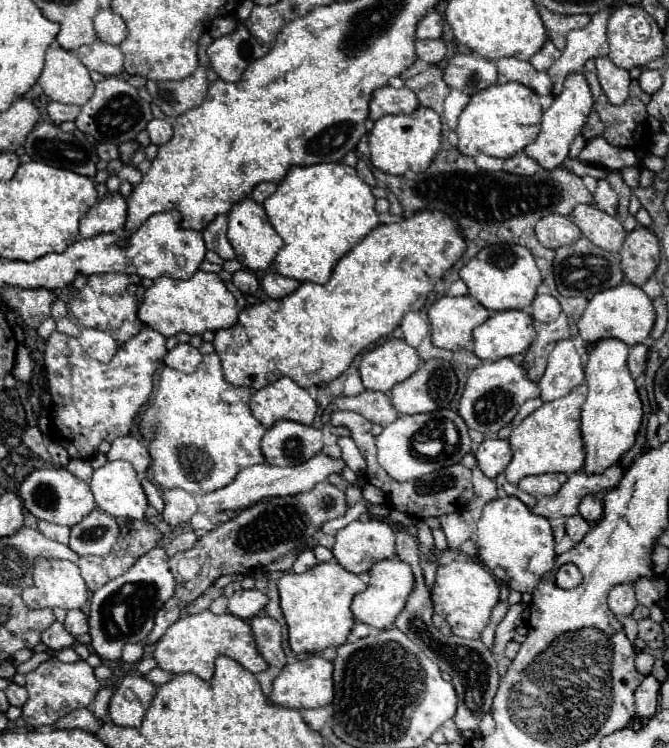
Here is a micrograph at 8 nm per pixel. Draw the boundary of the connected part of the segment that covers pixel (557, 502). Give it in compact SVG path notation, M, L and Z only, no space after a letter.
M612 464L602 474L586 474L584 470L578 470L570 474L568 482L562 484L562 488L554 496L538 498L538 504L532 508L532 512L546 518L574 516L578 514L578 504L582 496L610 490L620 482L622 476L624 470L620 468L620 464Z

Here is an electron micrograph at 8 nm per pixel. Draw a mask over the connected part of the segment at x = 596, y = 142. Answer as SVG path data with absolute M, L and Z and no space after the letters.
M592 138L578 156L580 162L596 164L608 170L622 170L626 166L640 166L640 160L630 148L618 148L608 144L604 138Z

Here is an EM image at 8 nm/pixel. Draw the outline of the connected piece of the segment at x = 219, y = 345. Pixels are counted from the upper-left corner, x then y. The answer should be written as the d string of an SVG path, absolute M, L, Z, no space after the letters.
M422 210L410 218L404 218L402 222L376 226L336 264L326 284L302 282L300 288L290 296L278 300L268 298L244 308L232 328L216 332L214 348L222 360L226 380L230 380L234 386L246 386L254 390L272 384L278 380L278 376L290 376L292 380L298 380L302 388L336 380L364 348L388 336L400 324L406 312L422 310L436 280L440 280L464 252L466 240L460 232L460 226L446 212Z

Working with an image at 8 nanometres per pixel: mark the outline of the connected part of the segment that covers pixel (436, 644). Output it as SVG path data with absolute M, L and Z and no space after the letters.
M406 530L396 532L396 556L412 566L412 572L416 576L416 586L404 606L404 610L396 618L396 628L402 630L418 648L434 660L440 670L446 670L452 676L452 684L458 694L458 712L454 716L454 722L458 730L474 732L478 730L478 724L482 716L490 710L490 704L494 700L494 694L498 690L498 670L496 670L496 660L492 658L490 650L480 642L480 640L466 640L460 636L444 636L434 624L432 624L432 600L430 592L424 586L424 578L420 572L420 554L418 554L418 544L416 538L410 536Z

